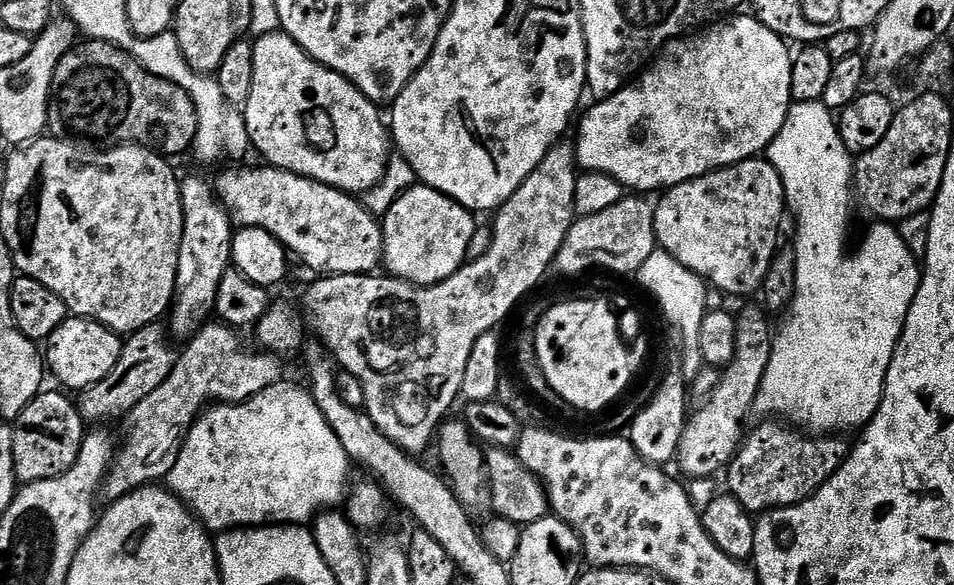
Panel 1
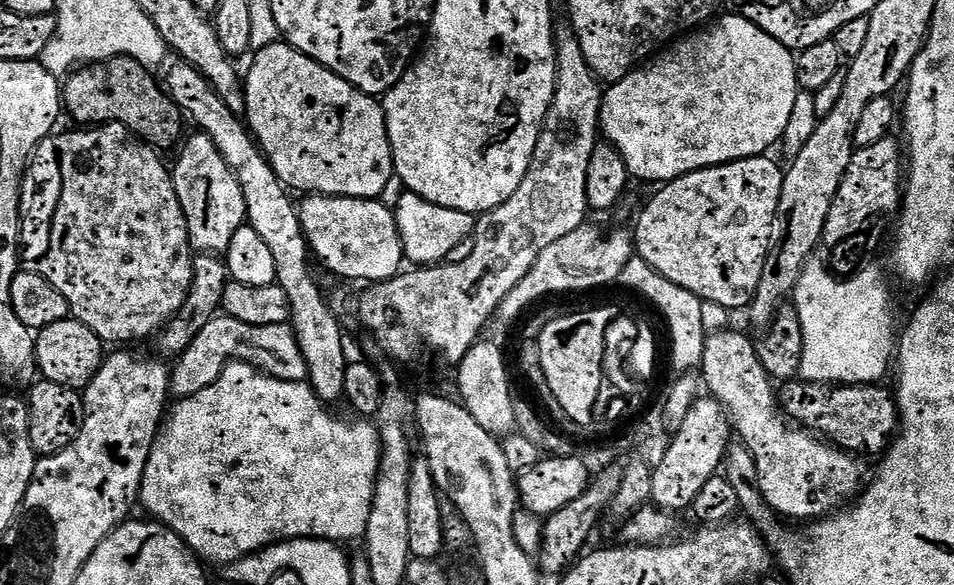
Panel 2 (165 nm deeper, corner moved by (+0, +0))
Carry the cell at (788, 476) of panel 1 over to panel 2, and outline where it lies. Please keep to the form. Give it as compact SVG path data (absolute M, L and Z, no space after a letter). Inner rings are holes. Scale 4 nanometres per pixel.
M813 384L800 386L793 396L783 397L782 408L793 421L827 438L857 457L876 456L888 451L900 427L900 408L891 387L880 384Z

